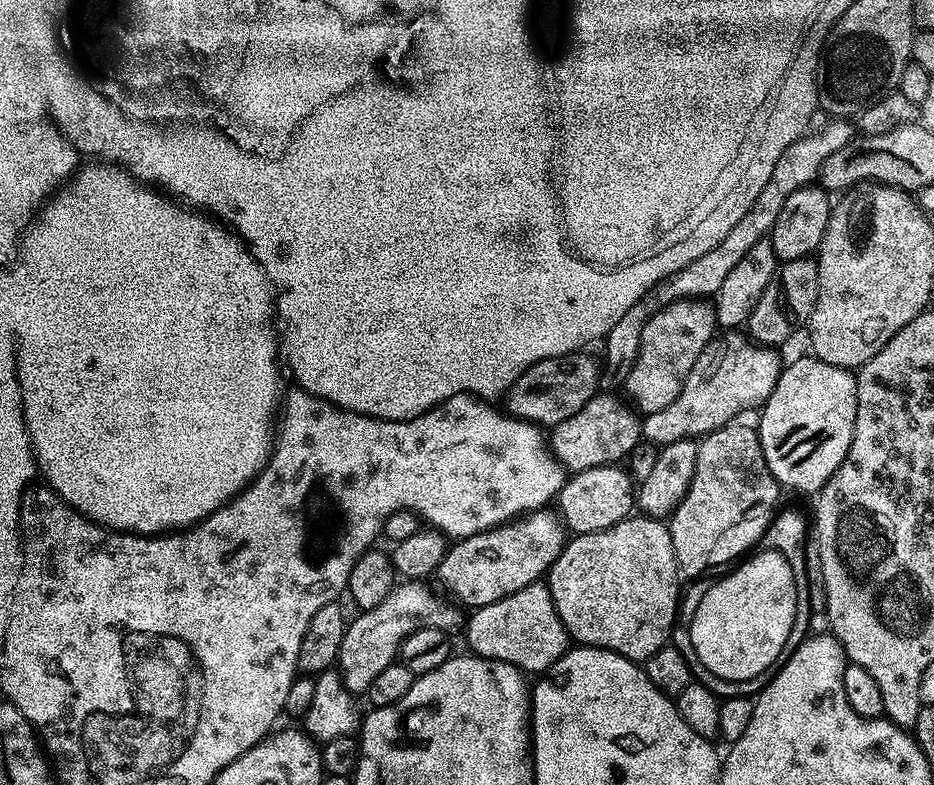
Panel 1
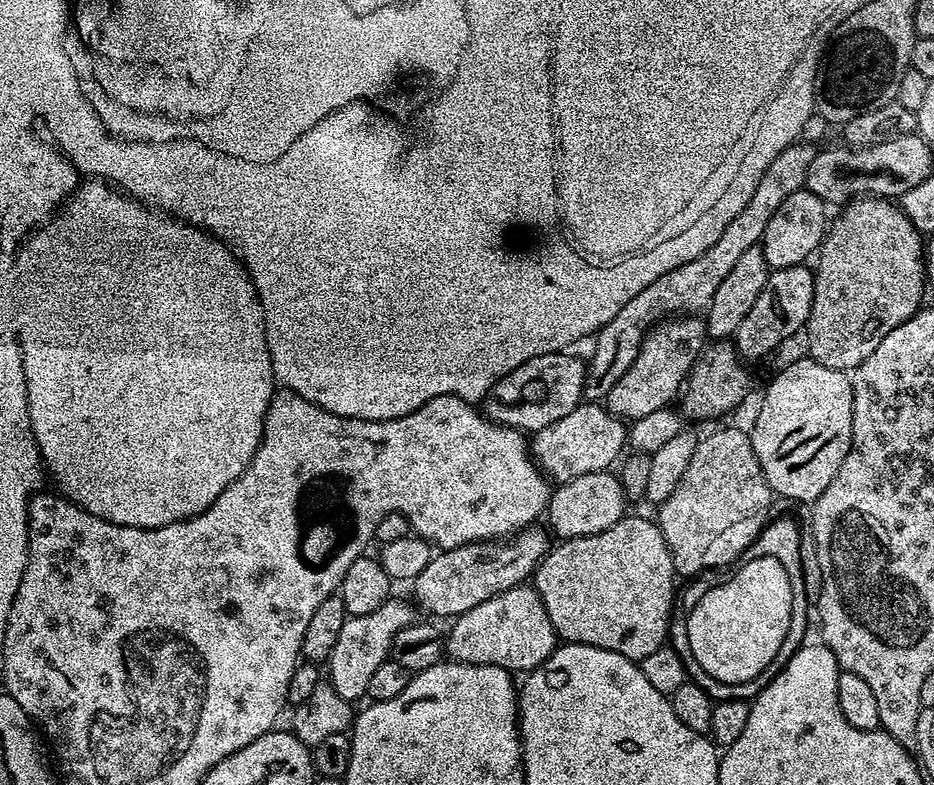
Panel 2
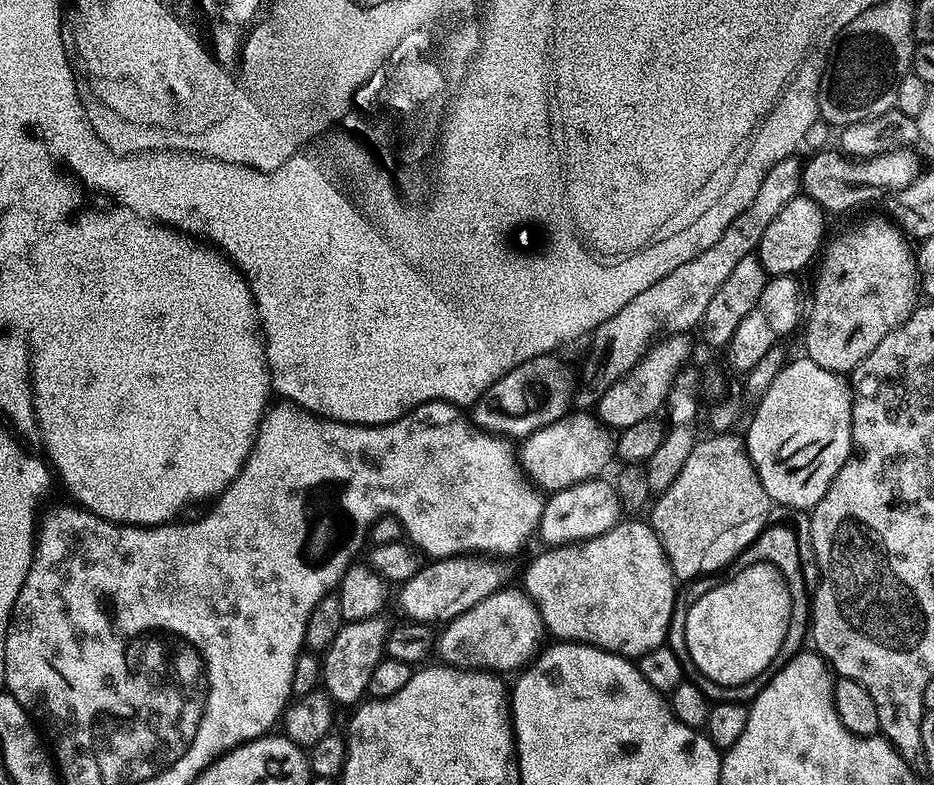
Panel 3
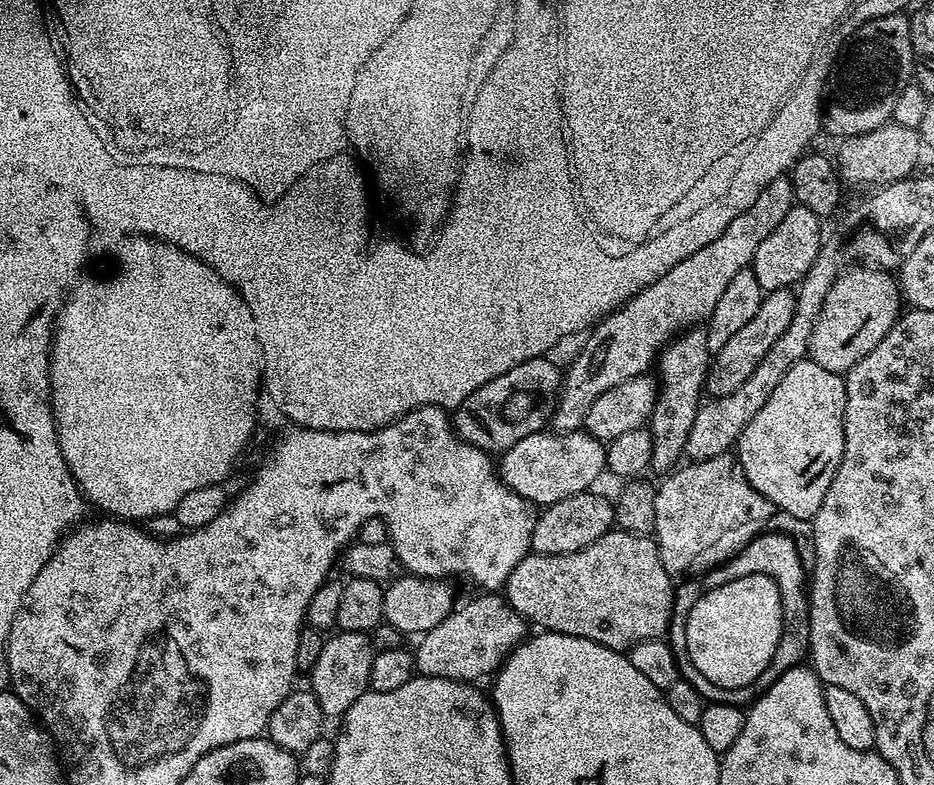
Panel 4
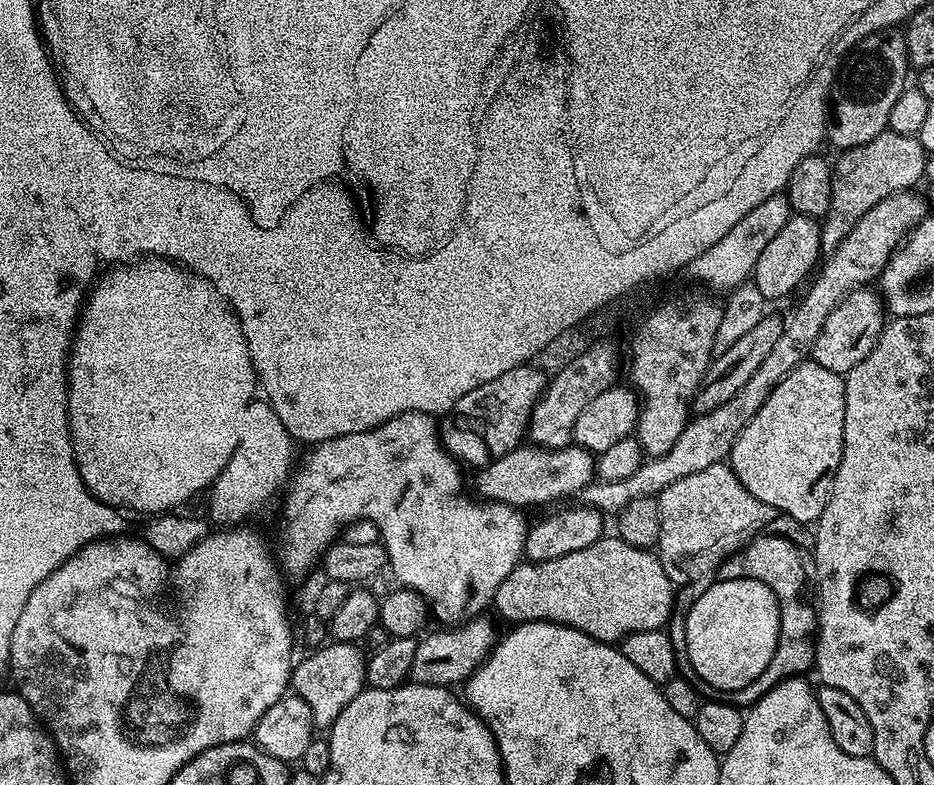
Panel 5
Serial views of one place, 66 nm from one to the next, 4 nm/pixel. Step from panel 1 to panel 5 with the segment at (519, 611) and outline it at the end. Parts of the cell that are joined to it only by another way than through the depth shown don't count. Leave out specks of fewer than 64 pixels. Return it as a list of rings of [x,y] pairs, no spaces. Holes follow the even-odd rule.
[[[481,614],[465,620],[463,624],[440,630],[444,632],[432,632],[424,641],[421,639],[416,646],[411,679],[417,684],[463,685],[496,647],[498,631],[486,617],[487,615]]]

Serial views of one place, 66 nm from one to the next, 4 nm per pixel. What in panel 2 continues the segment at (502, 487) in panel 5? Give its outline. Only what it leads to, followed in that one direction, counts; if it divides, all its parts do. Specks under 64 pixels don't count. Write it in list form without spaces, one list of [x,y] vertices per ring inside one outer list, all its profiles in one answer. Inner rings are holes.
[[[582,402],[553,426],[535,433],[532,454],[537,465],[553,481],[561,484],[582,474],[607,471],[612,460],[618,460],[627,447],[627,429],[625,421],[611,414],[603,405]]]

